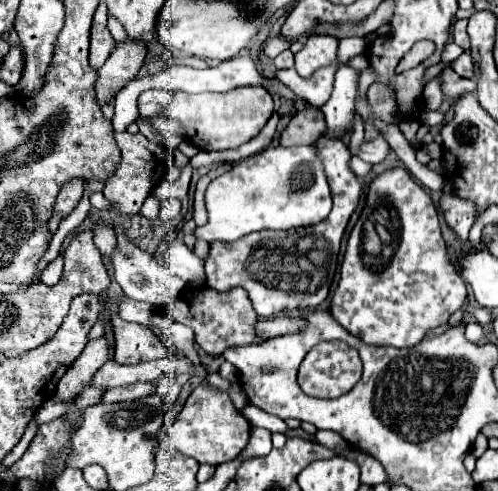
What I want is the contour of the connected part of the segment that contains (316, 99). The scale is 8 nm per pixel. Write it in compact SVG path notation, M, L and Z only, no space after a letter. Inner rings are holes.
M284 69L284 71L276 71L276 77L286 87L290 87L296 93L296 97L304 99L308 105L322 107L330 97L334 73L336 69L318 69L318 75L314 75L314 79L304 81L302 77L298 77L296 69Z

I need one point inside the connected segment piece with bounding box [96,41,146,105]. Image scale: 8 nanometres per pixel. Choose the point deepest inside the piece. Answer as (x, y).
(122, 66)

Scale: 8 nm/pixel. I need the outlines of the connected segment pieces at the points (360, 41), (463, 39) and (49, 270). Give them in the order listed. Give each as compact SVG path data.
M348 37L348 39L340 39L340 63L348 63L354 55L362 53L366 49L366 39L364 37Z
M454 27L452 39L454 39L464 51L470 51L470 37L468 37L468 33L466 33L466 27Z
M62 255L56 257L42 273L42 283L46 285L56 285L60 281L60 275L62 275Z

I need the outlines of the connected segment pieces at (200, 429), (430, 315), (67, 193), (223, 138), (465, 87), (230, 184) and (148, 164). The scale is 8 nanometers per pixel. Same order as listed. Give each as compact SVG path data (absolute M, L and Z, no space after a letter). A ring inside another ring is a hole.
M200 383L186 399L180 415L174 419L170 439L182 455L194 457L198 463L220 465L236 459L242 453L250 439L250 423L238 413L226 391Z
M394 167L374 177L366 193L366 205L348 237L340 267L340 283L330 305L332 317L346 331L358 335L370 345L414 347L428 331L448 325L452 313L456 313L464 301L466 283L448 257L446 243L440 235L438 213L430 195L414 183L412 175L404 167Z
M78 179L66 183L66 185L60 189L58 199L56 199L56 203L54 203L52 217L50 217L50 221L48 221L48 231L50 231L50 233L54 233L54 231L58 229L58 225L60 225L60 221L62 221L64 217L68 217L68 215L76 209L76 205L80 203L82 195L84 195L84 181L78 181Z
M236 87L226 93L202 93L190 95L184 91L172 93L170 107L162 109L158 117L174 117L182 123L188 141L202 151L222 151L236 149L248 143L260 133L266 121L272 117L274 101L264 87Z
M444 69L440 73L442 81L444 81L444 97L454 103L458 101L460 97L464 97L466 93L474 93L476 91L476 81L472 79L464 79L464 77L458 77L452 69Z
M314 145L268 147L258 155L238 161L228 173L216 177L206 191L206 207L208 207L208 223L204 227L196 227L194 235L198 239L212 243L212 241L234 241L262 229L292 229L320 223L324 217L328 217L332 209L332 199L326 175L322 171L322 163L314 153Z
M116 133L116 143L122 151L122 161L116 169L116 173L108 179L104 185L104 197L112 203L112 211L122 215L140 215L144 199L152 193L152 189L164 179L164 173L168 173L170 165L168 159L172 159L170 151L148 141L142 133L130 135L130 133Z

